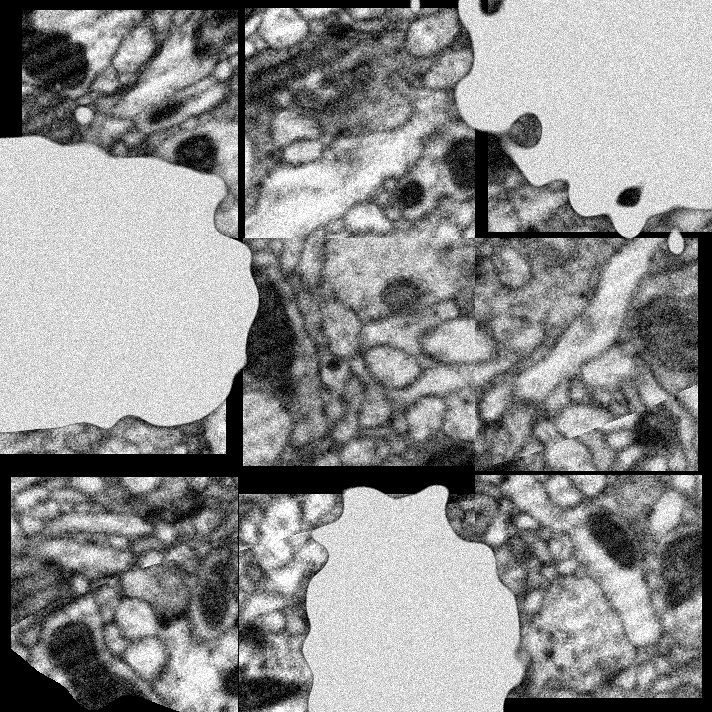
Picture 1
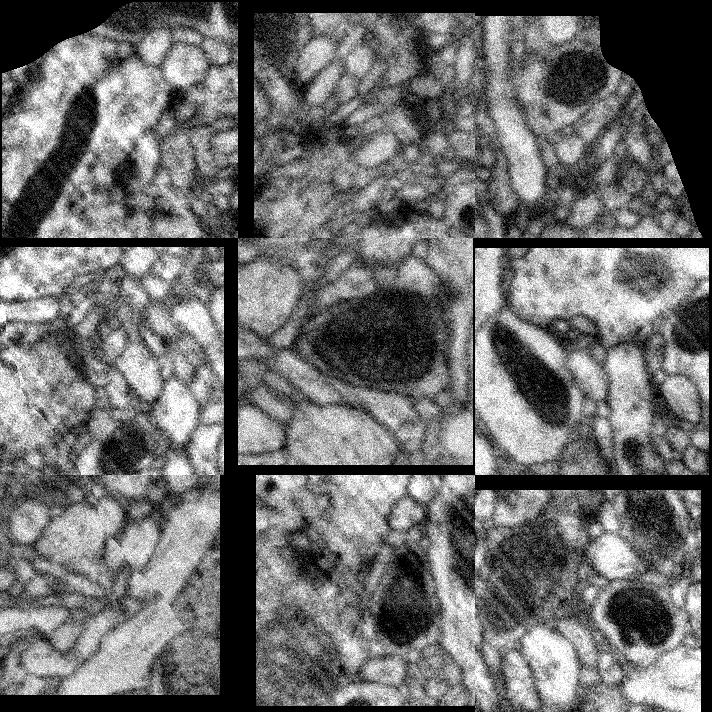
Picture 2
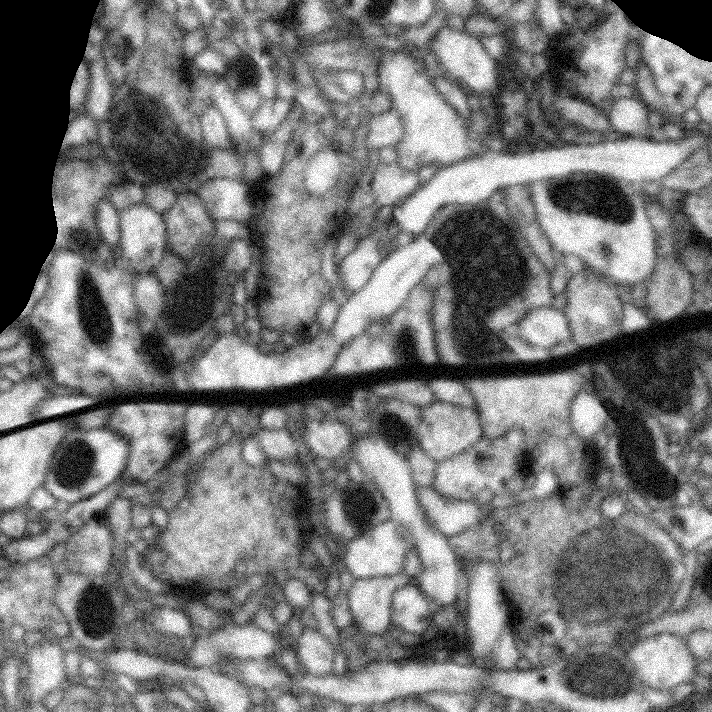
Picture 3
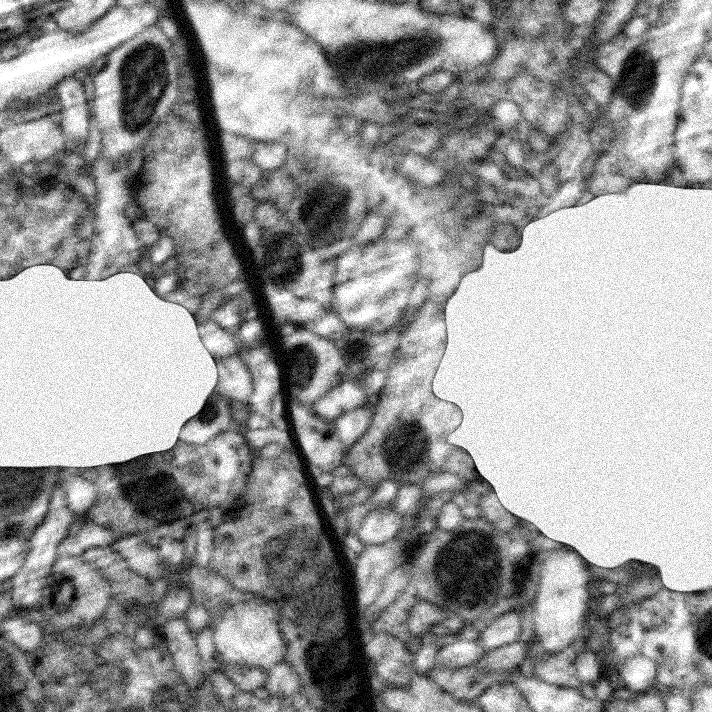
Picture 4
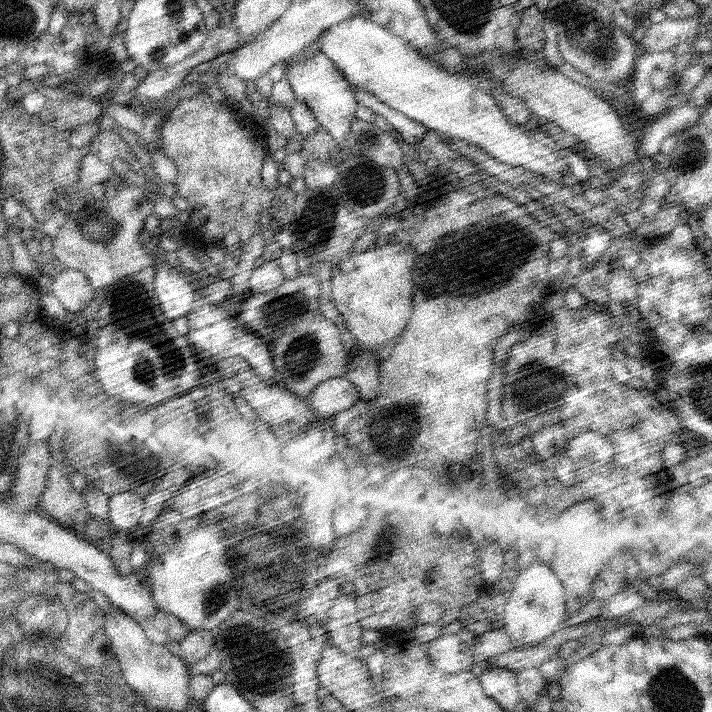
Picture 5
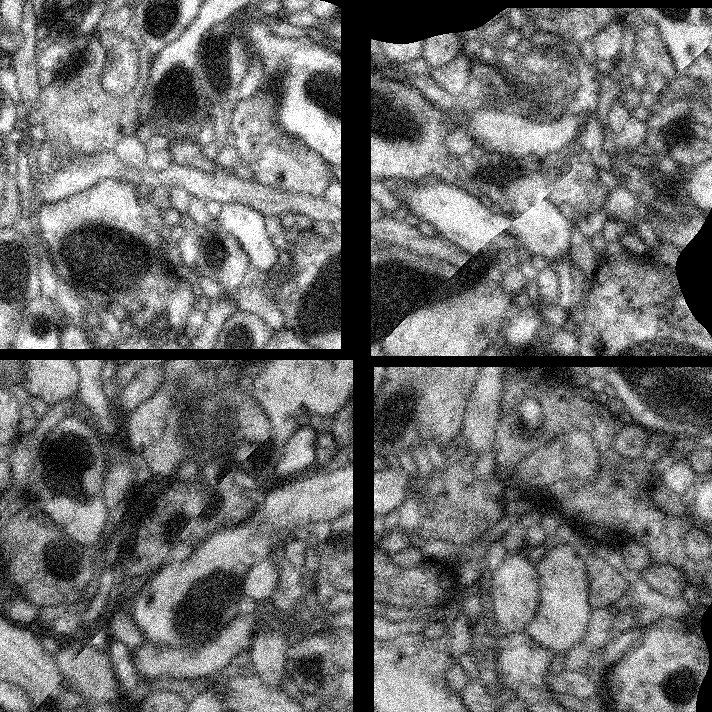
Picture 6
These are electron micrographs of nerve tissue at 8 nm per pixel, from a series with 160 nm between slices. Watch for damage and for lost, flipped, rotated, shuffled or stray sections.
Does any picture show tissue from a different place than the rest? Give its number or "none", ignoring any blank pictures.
none

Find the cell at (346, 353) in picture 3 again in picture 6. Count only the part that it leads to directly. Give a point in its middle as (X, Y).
(298, 389)

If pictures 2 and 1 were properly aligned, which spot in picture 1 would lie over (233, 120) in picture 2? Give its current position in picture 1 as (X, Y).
(122, 559)

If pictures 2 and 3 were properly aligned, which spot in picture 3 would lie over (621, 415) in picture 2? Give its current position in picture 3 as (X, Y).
(674, 176)

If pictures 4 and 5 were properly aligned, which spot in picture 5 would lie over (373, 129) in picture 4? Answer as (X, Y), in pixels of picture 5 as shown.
(430, 146)

